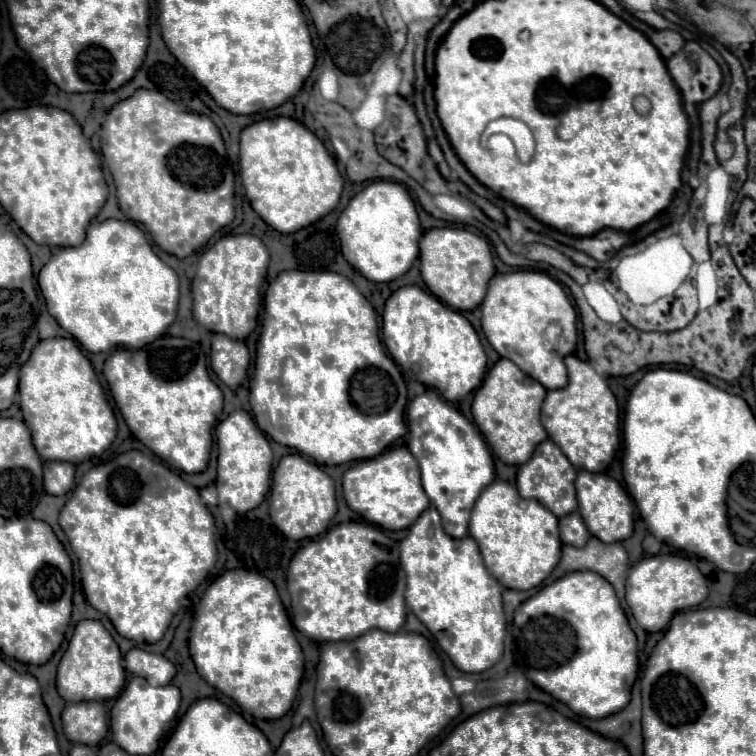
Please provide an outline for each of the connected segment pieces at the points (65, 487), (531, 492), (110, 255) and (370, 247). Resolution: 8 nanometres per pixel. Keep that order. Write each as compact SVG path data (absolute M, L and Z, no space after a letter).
M45 462L45 490L53 496L67 494L75 484L75 466L69 462Z
M545 440L537 446L533 458L523 464L517 472L517 490L523 498L533 498L557 518L567 516L569 512L577 510L577 496L573 492L573 480L577 478L577 470L567 460L567 456L553 444L553 440Z
M129 220L91 222L81 246L61 248L43 266L39 288L47 300L49 314L89 352L105 352L117 346L143 348L149 340L163 336L177 316L179 278L149 246L145 234Z
M377 180L363 188L341 212L337 234L345 260L371 282L391 282L403 276L419 256L421 224L417 208L407 188L397 182Z

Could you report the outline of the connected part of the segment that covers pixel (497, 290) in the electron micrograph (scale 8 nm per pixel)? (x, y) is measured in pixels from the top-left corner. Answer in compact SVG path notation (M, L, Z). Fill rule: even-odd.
M533 270L495 274L489 282L481 312L483 332L489 344L503 358L513 360L525 374L533 376L547 390L557 390L567 384L563 358L573 354L577 348L577 312L557 280ZM549 326L557 326L561 332L549 336Z

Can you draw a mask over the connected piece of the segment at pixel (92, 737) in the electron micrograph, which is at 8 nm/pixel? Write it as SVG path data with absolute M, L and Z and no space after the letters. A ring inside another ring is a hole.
M101 702L67 704L61 720L65 736L75 744L99 746L107 736L107 712Z

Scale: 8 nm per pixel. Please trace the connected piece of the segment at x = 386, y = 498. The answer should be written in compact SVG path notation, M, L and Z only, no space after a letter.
M391 448L373 460L361 460L343 474L343 494L351 510L385 530L405 530L429 508L429 498L421 486L419 464L405 448Z

